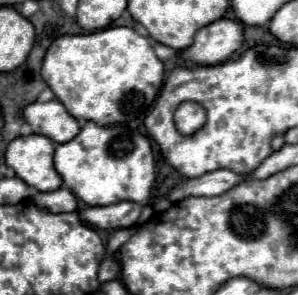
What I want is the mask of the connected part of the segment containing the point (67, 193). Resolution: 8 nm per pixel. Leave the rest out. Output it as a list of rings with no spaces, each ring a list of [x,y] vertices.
[[[66,186],[54,190],[54,192],[40,192],[34,196],[36,204],[58,214],[58,212],[74,212],[78,210],[78,198],[74,196],[72,190],[68,190]]]

